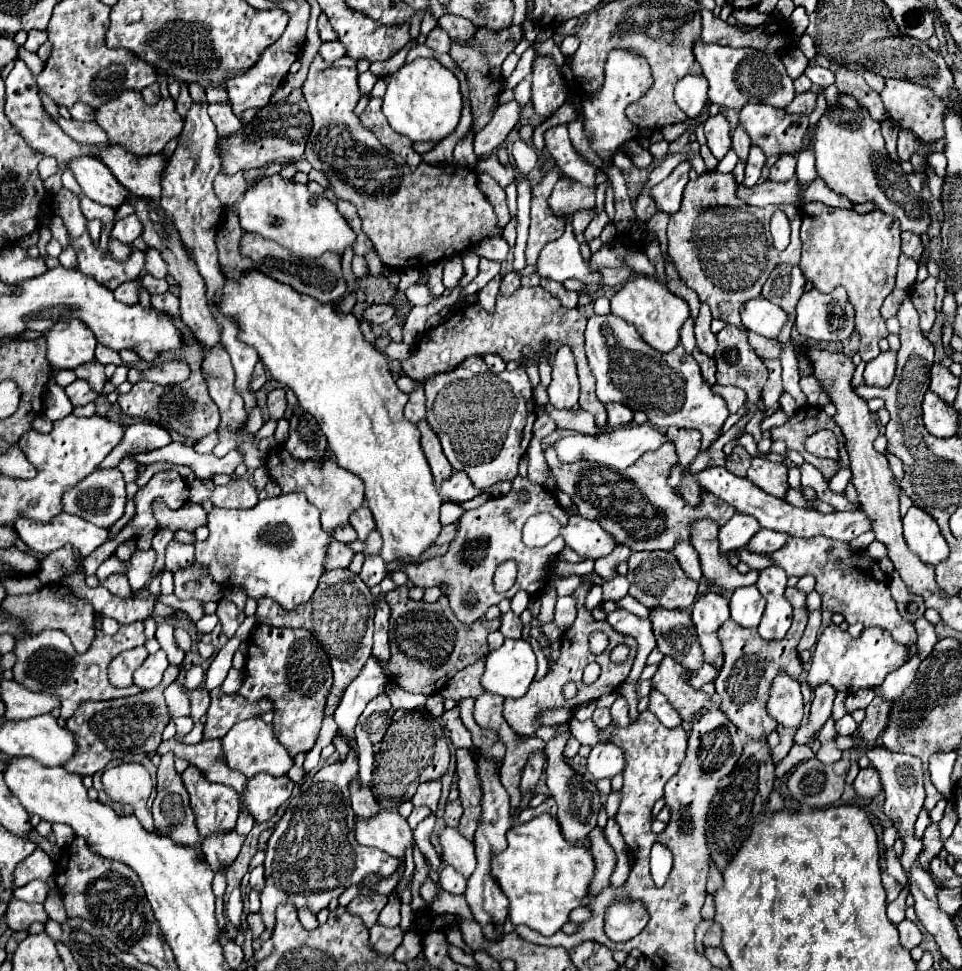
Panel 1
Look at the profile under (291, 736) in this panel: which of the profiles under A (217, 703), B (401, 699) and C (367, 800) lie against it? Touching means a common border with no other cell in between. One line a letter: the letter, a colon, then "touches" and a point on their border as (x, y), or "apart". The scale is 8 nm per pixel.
A: touches (255, 701)
B: apart
C: apart

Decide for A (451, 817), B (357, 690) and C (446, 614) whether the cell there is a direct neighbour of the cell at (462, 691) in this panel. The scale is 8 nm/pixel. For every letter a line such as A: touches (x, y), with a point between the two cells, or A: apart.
A: apart
B: apart
C: touches (459, 671)

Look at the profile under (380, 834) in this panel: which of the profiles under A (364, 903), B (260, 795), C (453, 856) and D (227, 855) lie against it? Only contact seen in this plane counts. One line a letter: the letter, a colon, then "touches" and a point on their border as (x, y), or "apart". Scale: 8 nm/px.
A: apart
B: apart
C: apart
D: apart

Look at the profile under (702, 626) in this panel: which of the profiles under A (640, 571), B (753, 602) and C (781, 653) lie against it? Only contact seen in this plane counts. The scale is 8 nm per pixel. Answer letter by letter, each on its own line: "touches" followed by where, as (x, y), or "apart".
A: touches (694, 602)
B: touches (729, 609)
C: touches (721, 643)

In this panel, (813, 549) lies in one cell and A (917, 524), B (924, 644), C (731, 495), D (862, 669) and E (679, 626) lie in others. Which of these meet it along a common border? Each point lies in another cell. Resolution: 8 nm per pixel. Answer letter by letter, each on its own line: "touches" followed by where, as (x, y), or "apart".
A: apart
B: touches (916, 633)
C: touches (819, 535)
D: touches (890, 634)
E: apart

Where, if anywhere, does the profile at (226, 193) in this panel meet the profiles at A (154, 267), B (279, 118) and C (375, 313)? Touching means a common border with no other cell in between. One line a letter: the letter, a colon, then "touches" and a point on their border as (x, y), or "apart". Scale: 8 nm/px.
A: apart
B: touches (231, 174)
C: apart

